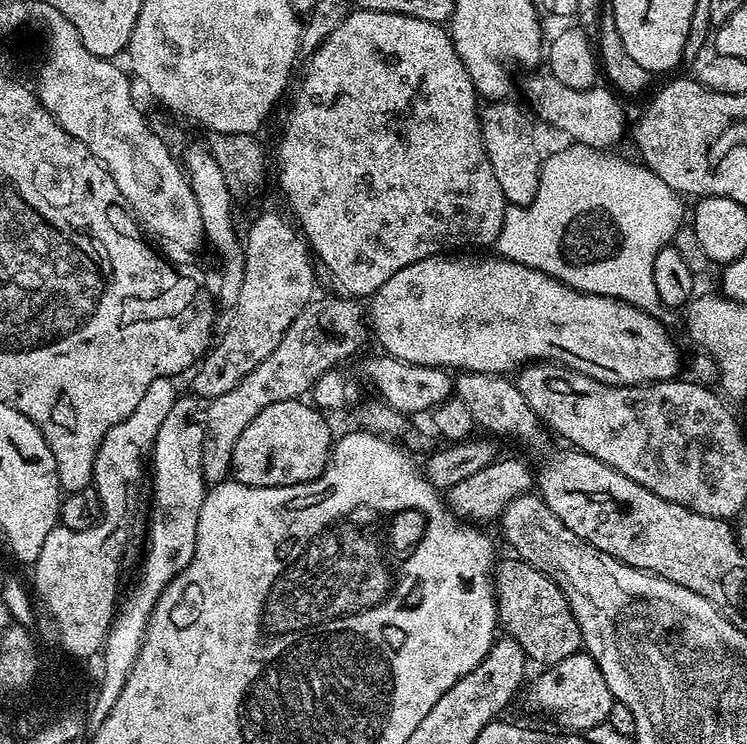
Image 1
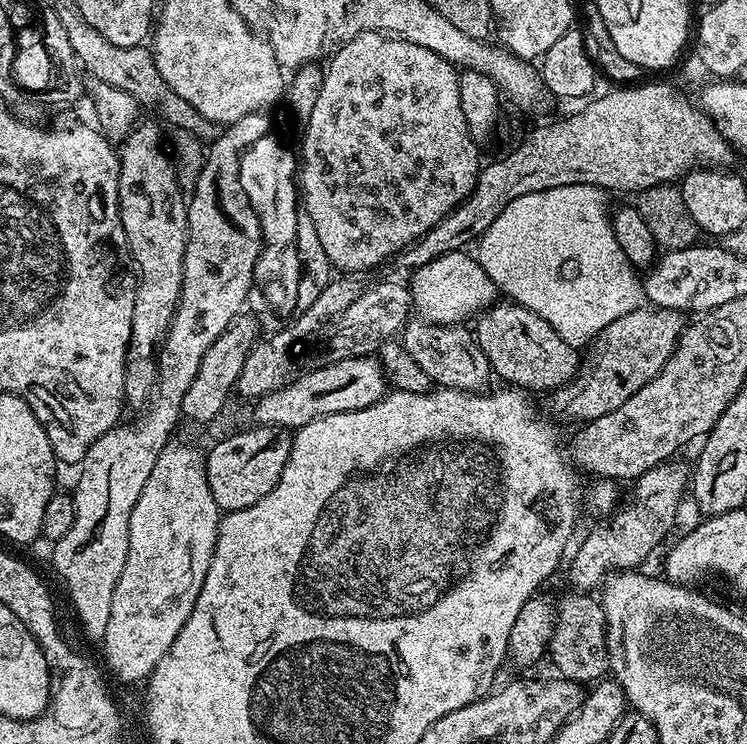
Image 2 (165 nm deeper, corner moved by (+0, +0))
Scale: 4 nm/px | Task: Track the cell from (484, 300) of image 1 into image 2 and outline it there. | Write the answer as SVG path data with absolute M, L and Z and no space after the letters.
M464 250L442 254L426 262L426 266L415 269L411 276L410 291L415 315L432 323L463 325L498 300L498 289L490 274L482 270L475 255Z

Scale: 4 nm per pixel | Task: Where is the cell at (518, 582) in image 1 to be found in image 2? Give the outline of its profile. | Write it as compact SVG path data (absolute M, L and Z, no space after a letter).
M571 594L556 604L556 628L549 638L548 652L559 675L581 686L592 686L609 675L606 618L599 599L592 594Z

